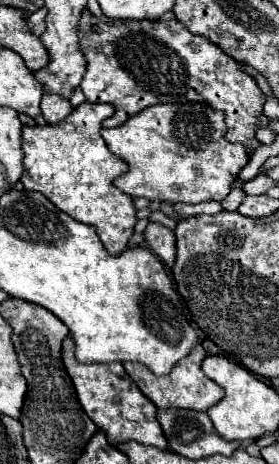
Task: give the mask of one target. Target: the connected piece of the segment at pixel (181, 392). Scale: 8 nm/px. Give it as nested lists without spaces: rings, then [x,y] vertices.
[[[198,345],[188,357],[184,357],[168,375],[164,377],[156,377],[150,369],[146,369],[140,363],[124,363],[126,373],[134,379],[134,383],[138,385],[138,389],[150,399],[154,401],[154,405],[158,409],[194,409],[194,411],[208,411],[210,407],[214,407],[222,397],[224,397],[224,389],[220,385],[216,385],[212,379],[208,379],[200,365],[202,359],[206,357],[206,351]]]

